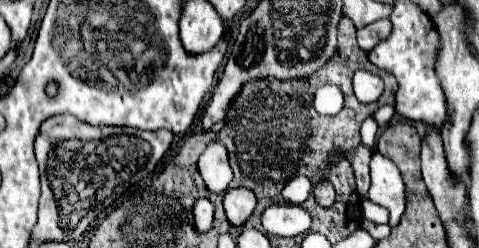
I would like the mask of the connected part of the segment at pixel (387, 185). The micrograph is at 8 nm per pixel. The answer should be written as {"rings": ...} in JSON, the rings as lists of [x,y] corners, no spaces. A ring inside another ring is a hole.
{"rings":[[[379,152],[371,158],[371,188],[365,198],[389,208],[389,226],[399,224],[401,214],[405,212],[405,184],[395,164]]]}

